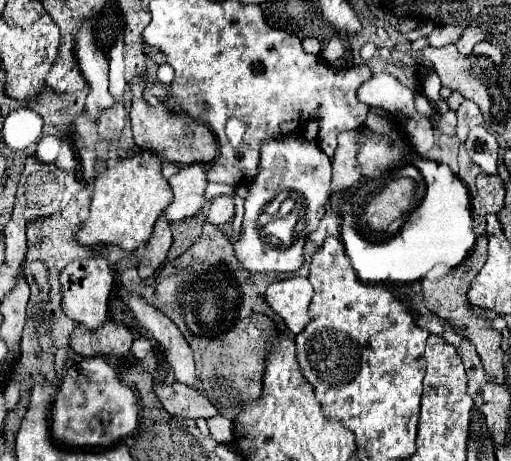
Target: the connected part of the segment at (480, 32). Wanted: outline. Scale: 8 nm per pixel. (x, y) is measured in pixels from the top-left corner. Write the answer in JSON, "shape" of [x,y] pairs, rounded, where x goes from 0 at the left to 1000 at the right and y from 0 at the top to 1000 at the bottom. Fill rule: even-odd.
{"shape":[[[937,54],[916,56],[896,89],[892,89],[892,102],[896,111],[906,119],[922,119],[928,98],[947,87],[959,85],[955,67],[947,65]]]}

